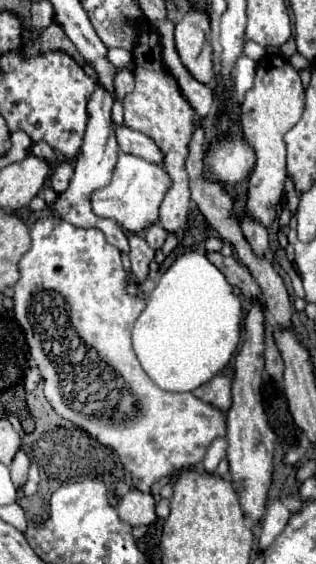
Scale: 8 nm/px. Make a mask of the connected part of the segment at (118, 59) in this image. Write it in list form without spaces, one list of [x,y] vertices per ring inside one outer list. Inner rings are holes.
[[[110,48],[110,50],[108,50],[108,60],[110,60],[116,68],[124,68],[124,66],[132,60],[132,52],[122,50],[122,48]]]

